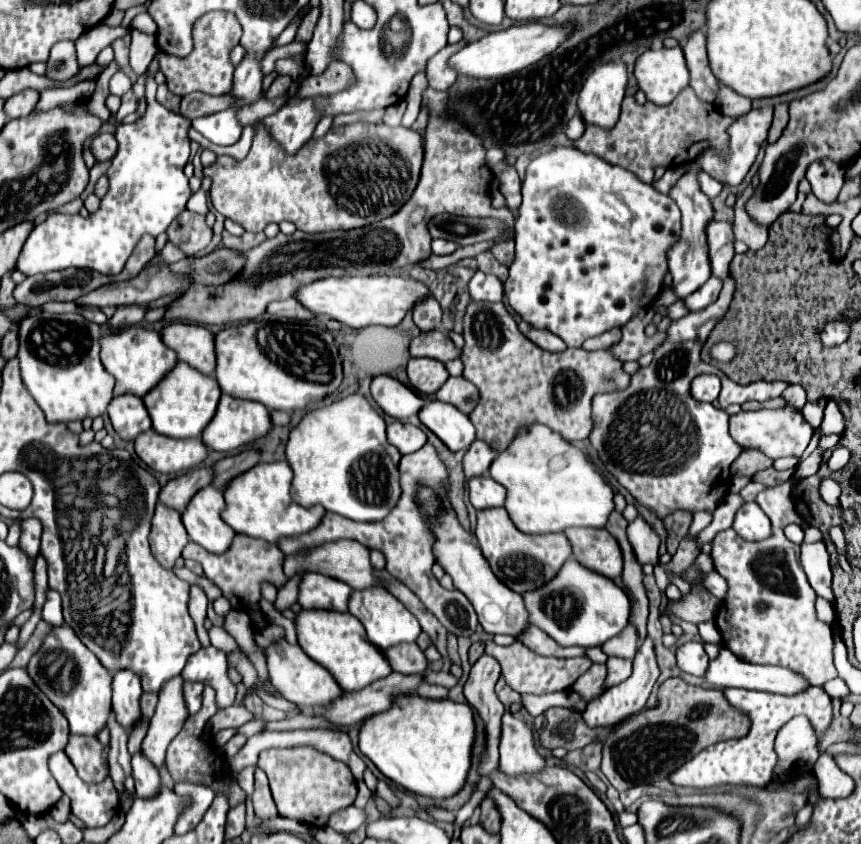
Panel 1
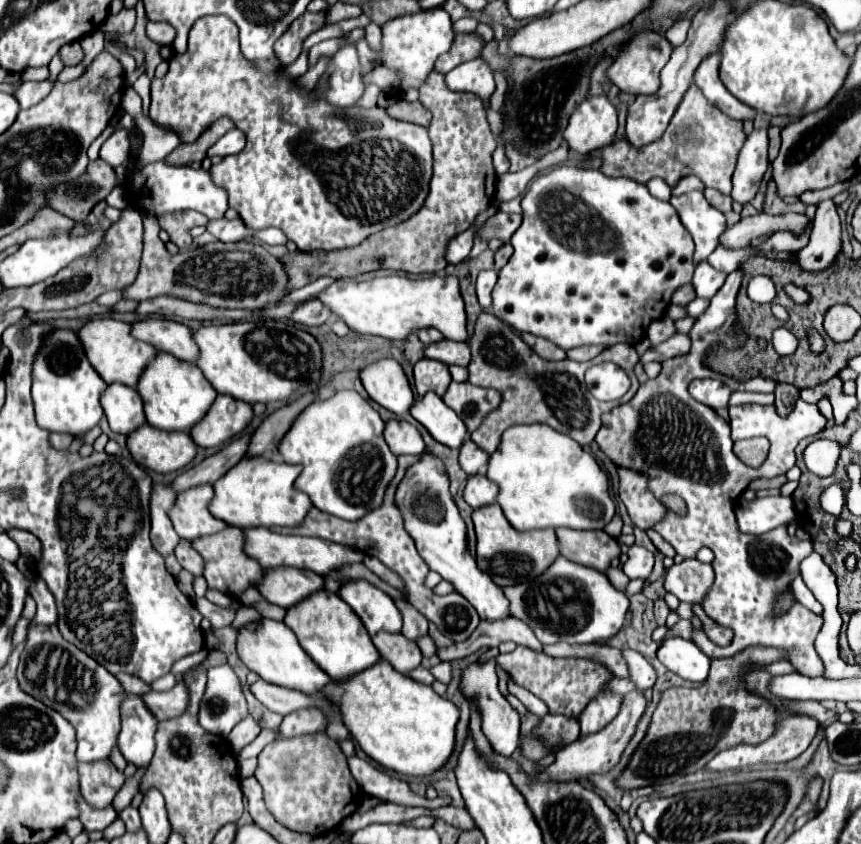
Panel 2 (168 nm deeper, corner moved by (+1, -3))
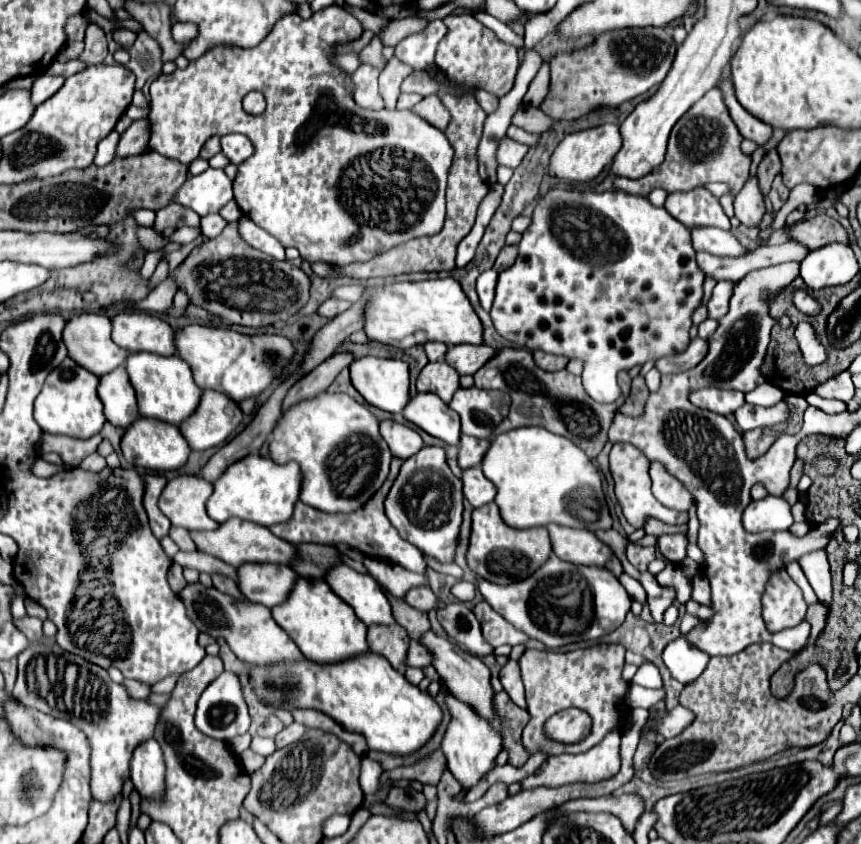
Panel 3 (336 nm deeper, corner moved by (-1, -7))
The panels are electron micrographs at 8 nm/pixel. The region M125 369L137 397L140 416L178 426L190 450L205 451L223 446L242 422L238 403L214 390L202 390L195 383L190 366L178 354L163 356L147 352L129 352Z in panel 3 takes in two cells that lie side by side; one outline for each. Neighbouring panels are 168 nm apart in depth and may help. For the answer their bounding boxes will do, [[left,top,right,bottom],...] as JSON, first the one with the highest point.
[[125,352,203,426],[178,389,242,450]]

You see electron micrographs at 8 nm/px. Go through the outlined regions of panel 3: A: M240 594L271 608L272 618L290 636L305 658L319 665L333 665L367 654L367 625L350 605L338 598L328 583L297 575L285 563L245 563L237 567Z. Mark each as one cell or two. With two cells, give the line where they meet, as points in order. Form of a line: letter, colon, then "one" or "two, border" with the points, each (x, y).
A: two, border (299, 576), (289, 591), (288, 596), (271, 608)

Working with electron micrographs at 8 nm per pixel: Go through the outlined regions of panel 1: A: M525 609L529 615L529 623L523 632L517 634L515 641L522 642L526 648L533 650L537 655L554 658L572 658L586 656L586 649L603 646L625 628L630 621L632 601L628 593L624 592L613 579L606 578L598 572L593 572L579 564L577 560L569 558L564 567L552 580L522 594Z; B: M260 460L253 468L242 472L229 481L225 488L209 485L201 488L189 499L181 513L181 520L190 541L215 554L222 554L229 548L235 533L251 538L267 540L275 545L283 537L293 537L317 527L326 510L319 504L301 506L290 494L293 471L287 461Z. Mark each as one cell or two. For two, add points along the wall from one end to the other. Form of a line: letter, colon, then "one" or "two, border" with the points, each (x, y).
A: two, border (529, 623), (533, 623), (562, 645), (578, 645), (586, 648)
B: two, border (222, 489), (224, 506), (220, 512), (220, 517), (236, 532)

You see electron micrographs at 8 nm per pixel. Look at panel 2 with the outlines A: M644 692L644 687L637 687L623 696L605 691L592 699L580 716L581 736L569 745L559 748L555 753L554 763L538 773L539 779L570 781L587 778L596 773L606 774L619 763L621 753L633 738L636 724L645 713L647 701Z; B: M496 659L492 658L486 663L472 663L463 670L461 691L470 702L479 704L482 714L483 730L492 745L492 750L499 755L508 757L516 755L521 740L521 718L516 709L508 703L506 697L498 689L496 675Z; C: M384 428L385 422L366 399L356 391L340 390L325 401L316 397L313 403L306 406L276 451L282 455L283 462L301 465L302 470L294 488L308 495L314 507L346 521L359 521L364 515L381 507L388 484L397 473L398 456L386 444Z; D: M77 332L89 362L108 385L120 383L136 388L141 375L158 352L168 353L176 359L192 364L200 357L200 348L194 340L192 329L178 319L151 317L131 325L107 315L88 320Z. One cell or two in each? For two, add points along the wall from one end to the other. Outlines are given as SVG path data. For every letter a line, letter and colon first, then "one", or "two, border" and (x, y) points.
A: two, border (623, 696), (619, 709), (610, 722), (597, 731), (581, 736)
B: one
C: one
D: two, border (131, 325), (131, 332), (137, 338), (148, 342), (159, 351)

